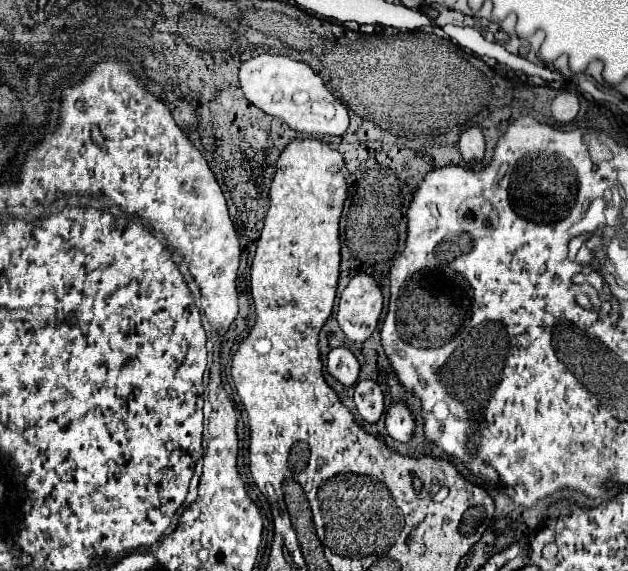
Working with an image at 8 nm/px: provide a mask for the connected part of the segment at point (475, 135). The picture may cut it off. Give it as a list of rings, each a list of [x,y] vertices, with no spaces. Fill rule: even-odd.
[[[471,125],[469,129],[465,129],[461,133],[459,151],[461,151],[465,161],[479,161],[483,157],[483,153],[485,153],[485,139],[483,139],[483,131],[481,131],[479,125]]]

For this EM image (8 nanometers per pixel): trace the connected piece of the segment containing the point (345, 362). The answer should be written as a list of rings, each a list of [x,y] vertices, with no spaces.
[[[339,347],[328,354],[327,370],[343,387],[353,387],[359,377],[359,361],[347,347]]]

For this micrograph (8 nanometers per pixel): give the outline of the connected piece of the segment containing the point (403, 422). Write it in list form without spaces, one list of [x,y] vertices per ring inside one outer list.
[[[391,405],[387,417],[387,433],[395,439],[395,441],[409,441],[413,435],[413,417],[409,413],[409,409],[405,405]]]

